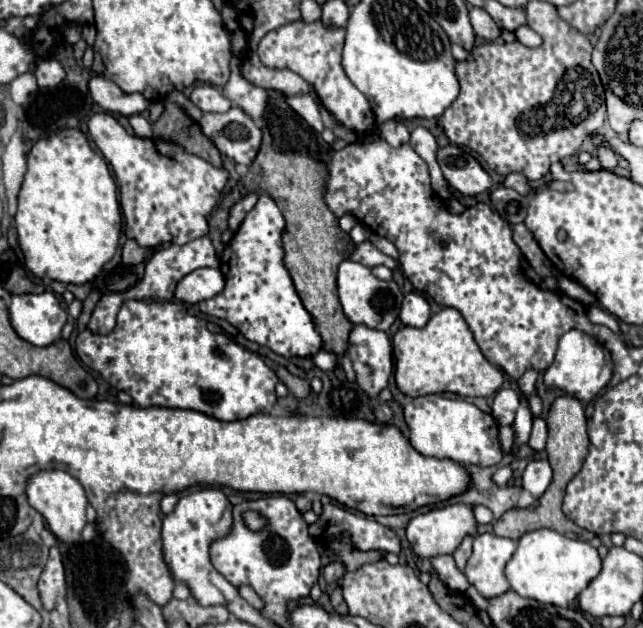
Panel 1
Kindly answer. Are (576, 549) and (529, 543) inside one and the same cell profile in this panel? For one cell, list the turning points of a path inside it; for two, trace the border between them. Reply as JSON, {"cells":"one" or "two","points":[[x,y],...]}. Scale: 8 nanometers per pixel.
{"cells":"one","points":[[555,563],[538,546]]}

